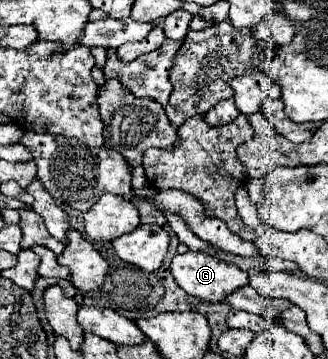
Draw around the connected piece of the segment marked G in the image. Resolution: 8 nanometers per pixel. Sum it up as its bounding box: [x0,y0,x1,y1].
[171,251,249,303]

